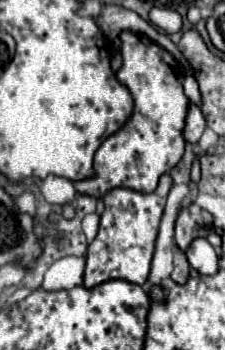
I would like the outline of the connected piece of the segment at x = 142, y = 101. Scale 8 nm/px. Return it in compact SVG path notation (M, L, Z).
M121 33L123 67L117 79L131 91L135 99L133 117L125 127L113 133L95 153L95 177L75 183L77 193L103 199L111 189L127 187L141 193L151 193L163 173L169 173L183 157L183 127L189 99L183 93L183 67L177 59L145 35Z

